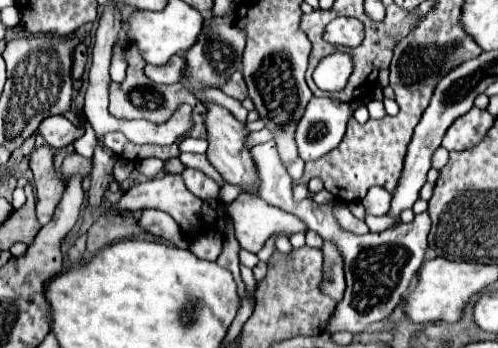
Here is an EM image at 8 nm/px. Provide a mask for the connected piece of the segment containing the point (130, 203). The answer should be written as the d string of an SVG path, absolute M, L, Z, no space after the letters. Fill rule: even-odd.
M160 175L160 177L148 179L148 181L140 183L140 185L130 187L130 189L122 195L122 199L120 199L116 205L112 205L110 213L120 213L120 211L138 213L138 211L142 211L142 209L146 209L146 207L158 207L158 209L166 211L168 215L174 217L174 221L176 221L184 231L188 231L188 225L190 225L190 223L196 223L196 221L202 219L202 217L200 217L202 199L198 199L194 193L190 193L190 191L186 189L186 185L184 185L184 181L182 181L180 175Z

